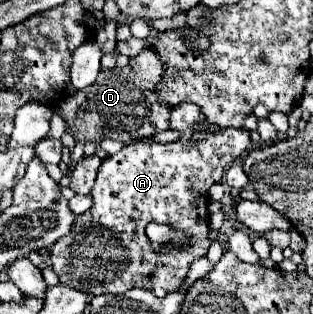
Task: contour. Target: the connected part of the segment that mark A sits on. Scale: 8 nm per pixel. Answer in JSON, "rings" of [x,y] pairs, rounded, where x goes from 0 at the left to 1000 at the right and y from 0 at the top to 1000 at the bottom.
{"rings":[[[578,328],[546,347],[546,411],[578,424],[578,443],[559,455],[419,455],[393,468],[380,487],[335,506],[316,532],[291,627],[297,653],[284,672],[246,685],[227,742],[195,755],[163,787],[163,850],[182,869],[188,895],[227,908],[227,920],[265,927],[278,939],[387,939],[425,914],[450,914],[482,927],[495,946],[527,946],[540,927],[559,927],[591,889],[591,869],[559,869],[553,825],[489,818],[489,787],[463,748],[470,710],[527,710],[559,723],[559,736],[585,736],[604,755],[610,787],[661,793],[668,768],[668,717],[661,717],[661,653],[668,653],[668,596],[700,583],[738,519],[789,475],[802,475],[796,417],[783,411],[706,411],[700,424],[655,424],[617,411],[629,379],[655,379],[629,334]]]}

